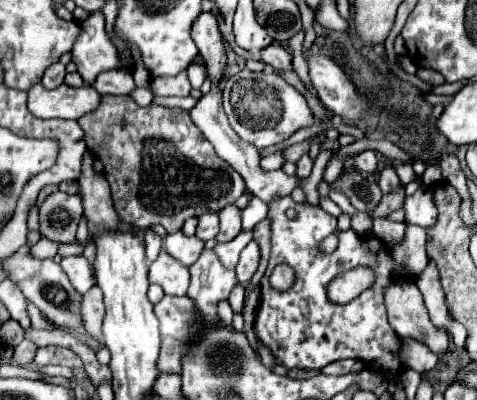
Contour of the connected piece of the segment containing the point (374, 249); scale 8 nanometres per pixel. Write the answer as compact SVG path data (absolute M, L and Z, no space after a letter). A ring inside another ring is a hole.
M291 196L269 202L269 220L273 228L273 248L261 282L261 302L253 326L259 342L271 350L275 362L285 370L321 370L331 362L357 358L365 362L369 370L383 374L387 380L397 380L405 370L405 364L399 356L403 340L387 322L383 296L391 284L409 278L405 266L393 260L391 250L383 240L373 234L363 238L353 230L339 232L339 248L329 256L321 256L317 252L317 244L337 230L337 218L309 202L293 202ZM289 210L295 212L293 218L289 218ZM277 264L289 264L295 270L295 286L287 292L277 292L269 286L269 276ZM359 264L371 266L377 272L373 288L365 290L349 304L329 302L325 294L329 280Z

